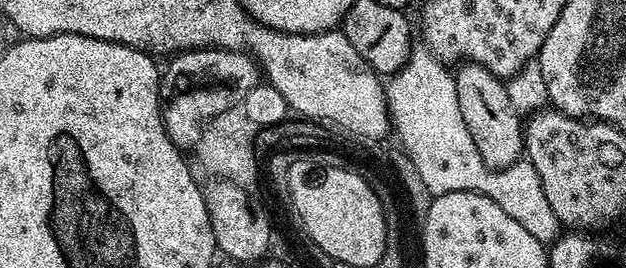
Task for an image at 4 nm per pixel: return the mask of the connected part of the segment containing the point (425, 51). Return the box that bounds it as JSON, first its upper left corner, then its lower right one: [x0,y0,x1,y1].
[386,47,562,245]

